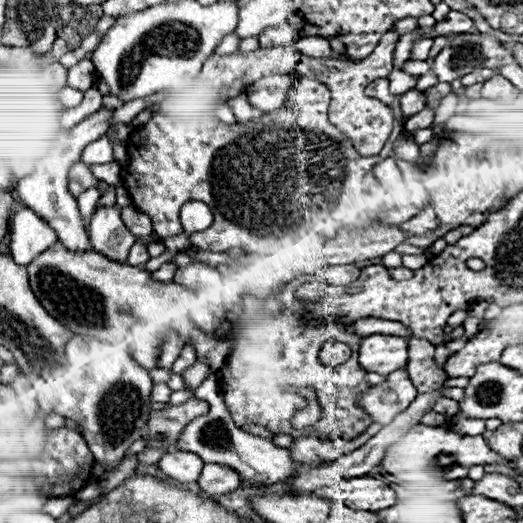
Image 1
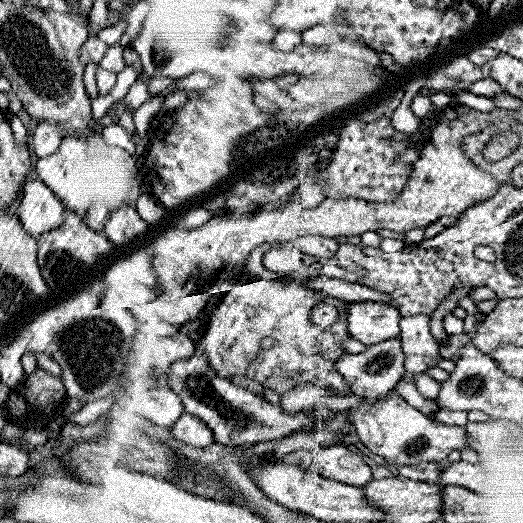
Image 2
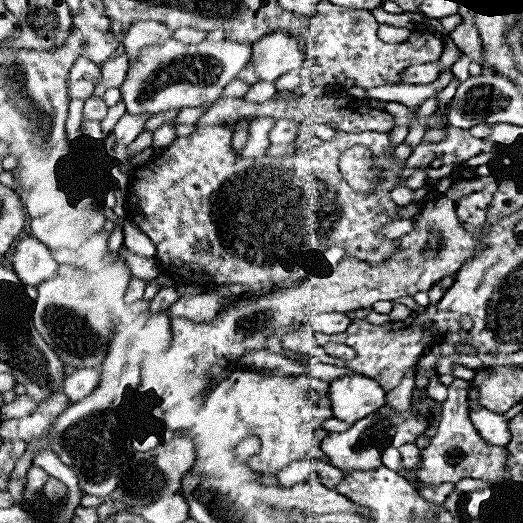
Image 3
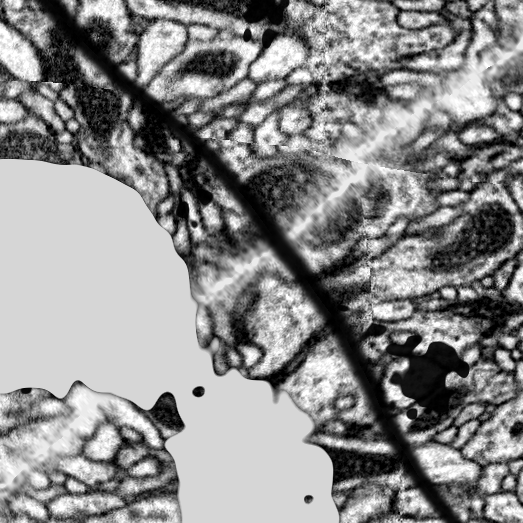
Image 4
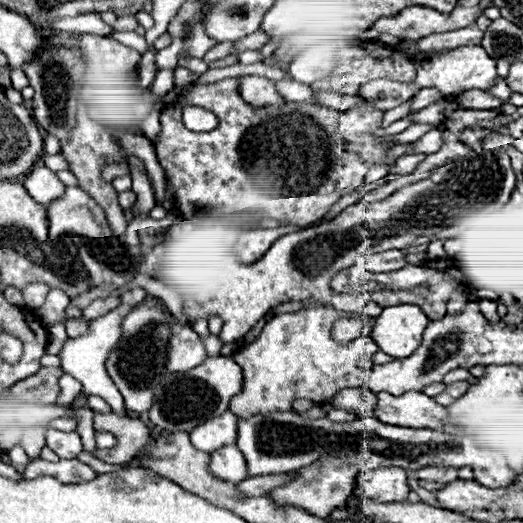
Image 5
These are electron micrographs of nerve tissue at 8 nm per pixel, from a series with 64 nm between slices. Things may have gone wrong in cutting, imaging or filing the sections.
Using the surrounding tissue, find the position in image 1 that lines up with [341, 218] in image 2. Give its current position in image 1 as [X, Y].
[362, 242]

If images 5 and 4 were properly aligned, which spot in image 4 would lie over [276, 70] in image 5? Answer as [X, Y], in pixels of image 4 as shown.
[259, 119]

